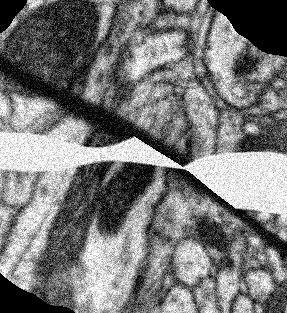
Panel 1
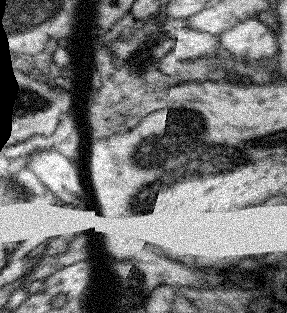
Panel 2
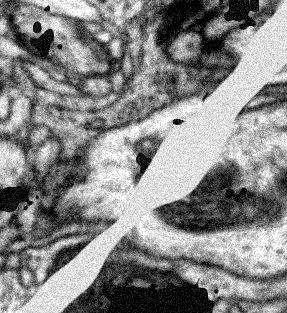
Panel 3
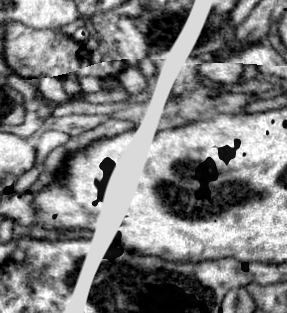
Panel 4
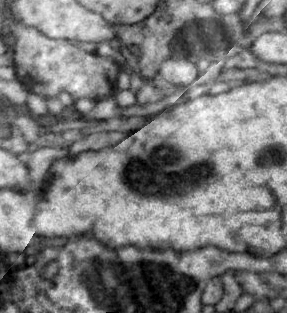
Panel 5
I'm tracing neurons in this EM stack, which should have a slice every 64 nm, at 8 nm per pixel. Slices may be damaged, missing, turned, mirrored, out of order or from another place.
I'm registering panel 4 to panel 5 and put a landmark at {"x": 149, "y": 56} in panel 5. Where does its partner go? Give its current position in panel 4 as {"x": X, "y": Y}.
{"x": 122, "y": 38}

